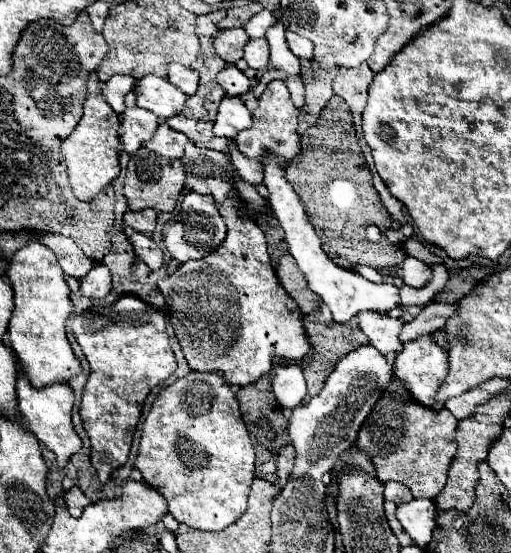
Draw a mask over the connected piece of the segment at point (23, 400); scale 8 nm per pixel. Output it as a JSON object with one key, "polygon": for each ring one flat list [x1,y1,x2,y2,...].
{"polygon":[[19,376,17,380,17,402,19,412,27,420,29,430,35,434,35,438,55,454,57,468,65,468,73,454,77,454,83,448,81,438,77,436,73,424,71,424,71,410,73,410,73,390,69,384,55,384,41,390,33,390,25,376]]}

